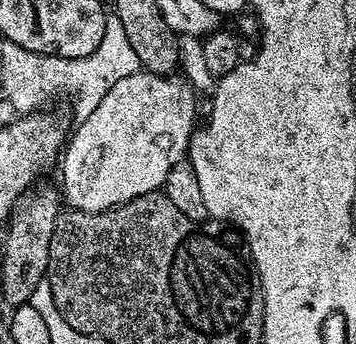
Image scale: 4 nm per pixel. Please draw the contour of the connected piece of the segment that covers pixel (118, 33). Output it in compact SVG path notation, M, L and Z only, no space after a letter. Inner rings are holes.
M109 21L105 25L105 34L101 37L101 42L97 49L88 57L67 58L65 61L49 61L47 65L41 65L47 75L47 79L55 85L65 85L65 93L73 95L75 103L73 111L75 121L83 122L85 117L89 117L97 105L101 103L101 98L105 97L118 81L124 77L129 77L137 70L140 70L140 64L132 49L129 40L125 34L124 28L120 23Z

